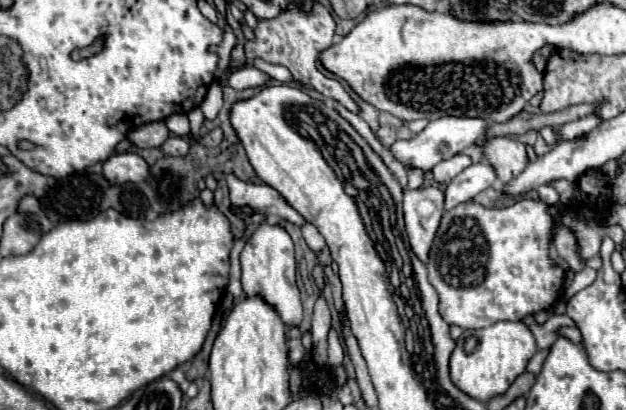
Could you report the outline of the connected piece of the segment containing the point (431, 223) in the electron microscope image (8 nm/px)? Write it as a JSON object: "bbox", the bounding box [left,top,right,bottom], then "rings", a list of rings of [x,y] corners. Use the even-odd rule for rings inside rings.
{"bbox":[404,188,444,264],"rings":[[[420,188],[404,192],[404,218],[412,252],[426,264],[428,252],[444,212],[444,192]]]}

